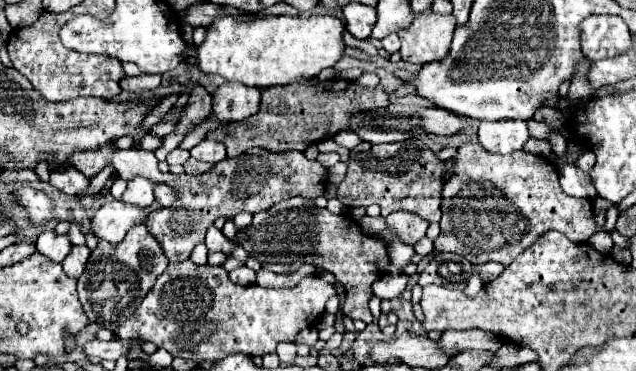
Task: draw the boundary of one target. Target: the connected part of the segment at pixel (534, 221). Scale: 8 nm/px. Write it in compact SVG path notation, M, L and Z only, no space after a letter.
M460 144L454 158L456 174L448 176L442 186L442 232L434 240L436 252L454 252L464 256L472 264L500 262L508 266L530 244L534 244L538 236L548 230L558 230L566 234L572 242L588 242L588 238L598 230L594 222L592 200L572 198L564 194L558 184L558 170L550 162L546 162L546 158L528 154L524 150L512 152L508 156L496 156L486 152L480 144Z

